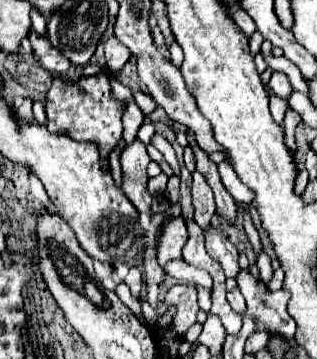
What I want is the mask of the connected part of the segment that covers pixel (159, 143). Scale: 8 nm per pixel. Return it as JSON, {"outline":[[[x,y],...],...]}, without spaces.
{"outline":[[[155,134],[153,138],[151,138],[151,144],[165,156],[165,160],[169,162],[169,166],[175,170],[175,174],[179,174],[179,164],[177,164],[177,156],[175,156],[175,150],[173,150],[173,146],[169,144],[169,140],[167,138],[163,138],[161,134]]]}

